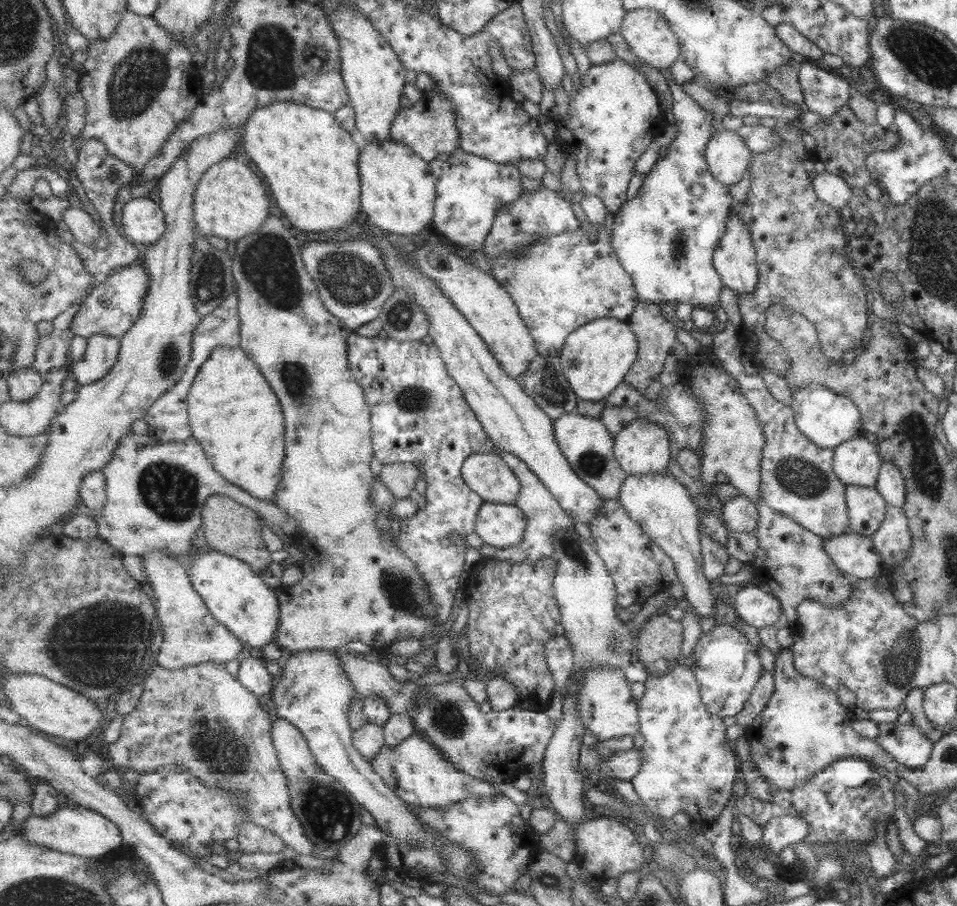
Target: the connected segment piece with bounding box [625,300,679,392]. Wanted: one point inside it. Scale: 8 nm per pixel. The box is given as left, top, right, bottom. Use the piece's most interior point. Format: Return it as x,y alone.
657,335

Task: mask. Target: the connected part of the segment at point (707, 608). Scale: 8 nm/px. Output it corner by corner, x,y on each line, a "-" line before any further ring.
672,472
629,475
621,491
620,500
632,518
676,561
679,580
685,588
685,602
700,613
700,617
714,615
714,594
708,579
704,578
701,517
698,503
688,486

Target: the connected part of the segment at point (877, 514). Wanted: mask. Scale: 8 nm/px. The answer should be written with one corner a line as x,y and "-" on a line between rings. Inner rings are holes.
858,485
845,487
845,501
853,532
871,537
887,515
887,502
875,487

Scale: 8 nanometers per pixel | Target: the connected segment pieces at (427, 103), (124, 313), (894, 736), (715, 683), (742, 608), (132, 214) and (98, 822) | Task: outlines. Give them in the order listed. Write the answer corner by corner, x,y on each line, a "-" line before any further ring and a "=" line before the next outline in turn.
437,90
423,92
422,99
400,112
392,137
415,150
424,160
433,161
440,154
451,155
461,148
461,132
453,104
=
143,263
117,270
106,282
97,285
82,303
82,308
76,315
73,324
75,335
85,336
89,339
96,334
123,338
143,315
150,290
151,272
=
899,721
890,724
878,724
880,734
873,740
878,742
892,759
915,770
923,767
930,758
933,746
914,724
901,724
=
715,624
709,633
700,637
700,643
694,653
695,667
692,667
696,678
703,688
703,701
708,710
718,716
732,716
744,708
752,688
756,686
758,678
762,676
762,666
756,654
756,647
748,642
739,628
732,628
726,624
=
756,582
741,585
733,592
734,595
734,609
738,617
747,625
753,626
757,629
774,628
780,629
785,623
780,620
782,604
771,593
766,594
760,590
760,585
=
152,197
132,199
124,207
123,230
140,247
158,244
167,233
167,212
=
63,805
60,810
50,816
41,817
32,814
23,824
21,836
26,836
36,844
47,845
48,848
60,849
60,852
78,856
100,858
118,851
124,842
122,828
116,821
95,809
84,806
71,808

